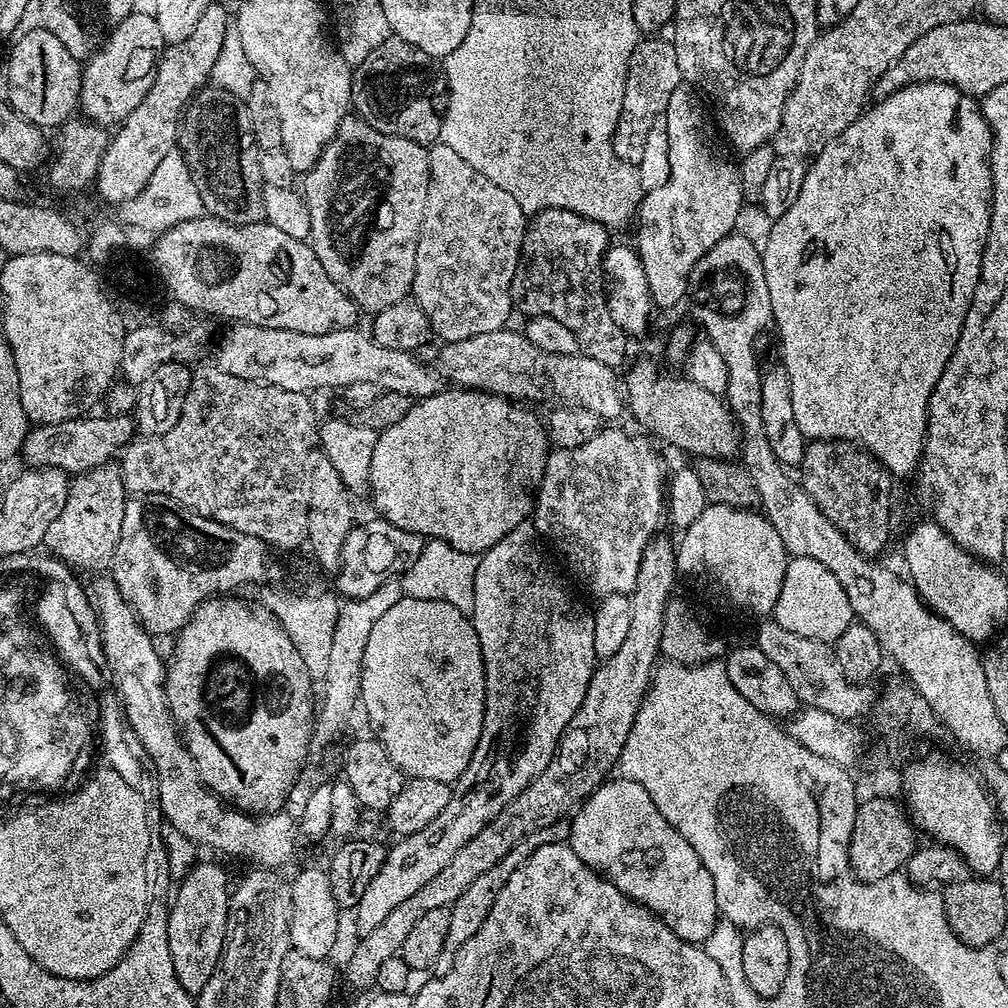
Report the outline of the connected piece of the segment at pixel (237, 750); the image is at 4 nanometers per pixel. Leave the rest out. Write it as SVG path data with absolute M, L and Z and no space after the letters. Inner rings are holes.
M232 594L213 596L211 600L204 600L194 610L194 614L184 623L175 637L176 645L172 648L172 657L167 657L165 674L165 692L176 723L182 726L182 737L187 745L189 754L197 764L198 774L209 791L227 802L233 809L249 814L265 814L279 812L285 807L288 795L304 768L304 759L310 756L311 738L314 721L314 702L312 706L312 685L314 679L307 672L306 665L302 662L301 655L294 648L289 634L279 621L267 610L259 612L248 604L243 604Z

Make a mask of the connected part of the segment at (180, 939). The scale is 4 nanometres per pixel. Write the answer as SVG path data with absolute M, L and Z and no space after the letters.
M197 863L179 881L174 899L168 909L168 933L170 934L170 958L174 962L174 974L178 982L182 982L182 990L186 990L192 997L200 995L200 991L210 982L210 974L220 961L220 955L224 949L224 931L228 925L228 897L230 895L230 883L228 876L216 864Z

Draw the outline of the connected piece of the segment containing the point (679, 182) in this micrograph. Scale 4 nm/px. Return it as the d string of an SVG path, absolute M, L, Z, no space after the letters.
M680 83L678 90L670 94L670 102L662 118L666 122L670 138L670 178L666 178L666 186L658 186L658 190L644 193L638 223L635 225L637 228L634 241L634 247L640 253L642 270L646 270L646 282L655 296L654 304L657 309L672 308L683 296L685 299L689 295L692 271L696 264L706 254L706 250L718 246L722 238L733 235L735 228L732 227L739 222L740 211L746 208L739 167L734 162L732 165L731 158L724 153L725 145L710 119L709 109L701 93L691 84Z

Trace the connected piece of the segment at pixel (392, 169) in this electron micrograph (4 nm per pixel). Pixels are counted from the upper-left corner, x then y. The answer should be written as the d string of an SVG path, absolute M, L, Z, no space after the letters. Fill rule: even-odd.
M349 114L338 126L332 141L322 150L320 160L311 170L303 173L302 184L303 180L302 195L310 210L310 230L312 231L310 243L318 262L322 262L322 270L326 270L326 274L330 274L333 282L356 303L357 309L364 311L365 308L368 314L386 310L386 306L394 306L394 302L405 299L411 293L414 282L418 238L426 214L426 194L430 182L428 148L418 142L410 142L410 138L394 138L394 134L382 134L382 130L374 130L374 126L370 126L361 116Z

